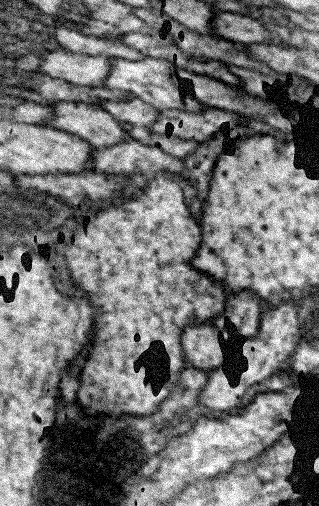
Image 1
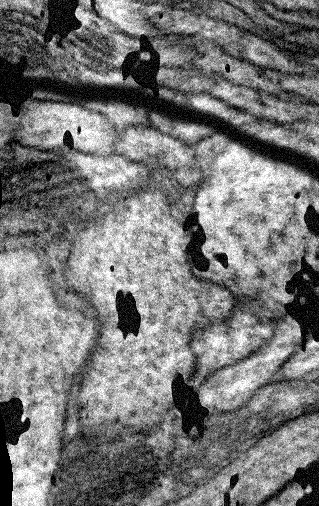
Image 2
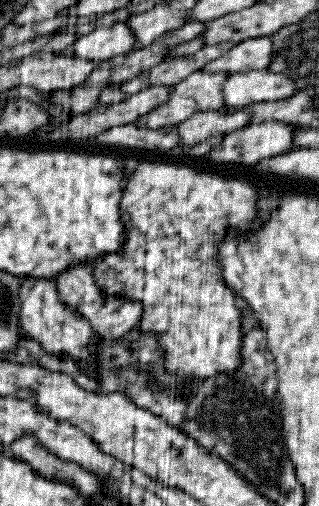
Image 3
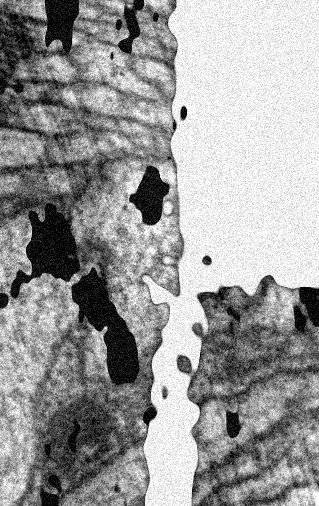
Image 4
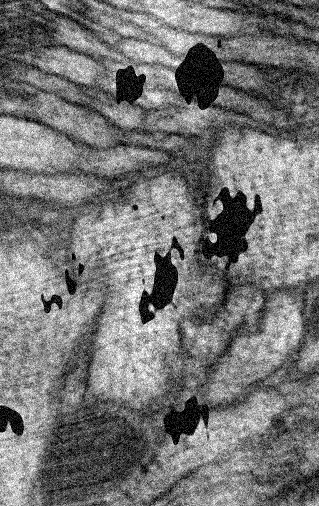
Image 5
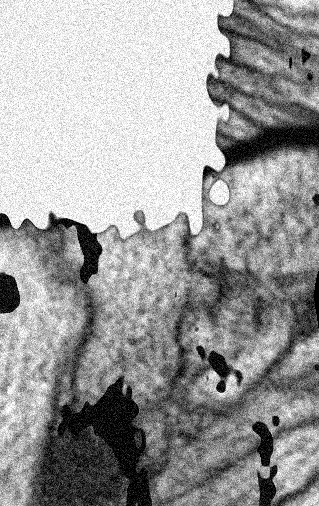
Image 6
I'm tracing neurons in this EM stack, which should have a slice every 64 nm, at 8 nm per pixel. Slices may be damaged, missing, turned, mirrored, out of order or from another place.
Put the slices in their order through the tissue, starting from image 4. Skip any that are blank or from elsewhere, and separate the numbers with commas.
4, 3, 5, 1, 6, 2

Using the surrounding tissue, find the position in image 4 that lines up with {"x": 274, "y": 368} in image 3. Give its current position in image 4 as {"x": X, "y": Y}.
{"x": 48, "y": 388}

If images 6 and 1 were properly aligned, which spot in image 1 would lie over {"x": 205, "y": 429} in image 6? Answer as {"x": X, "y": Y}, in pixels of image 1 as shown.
{"x": 207, "y": 439}

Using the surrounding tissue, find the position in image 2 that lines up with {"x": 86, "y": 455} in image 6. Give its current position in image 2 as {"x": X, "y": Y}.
{"x": 95, "y": 459}

